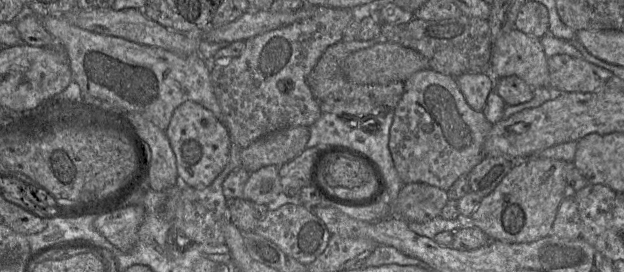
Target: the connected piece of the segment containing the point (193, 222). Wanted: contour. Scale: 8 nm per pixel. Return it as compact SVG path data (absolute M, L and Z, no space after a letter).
M231 142L230 157L223 171L215 180L205 188L184 186L181 201L176 210L174 228L179 229L190 240L190 245L195 243L221 245L225 244L223 227L228 219L227 199L223 194L222 184L228 174L234 169L242 167L241 148L236 142Z

